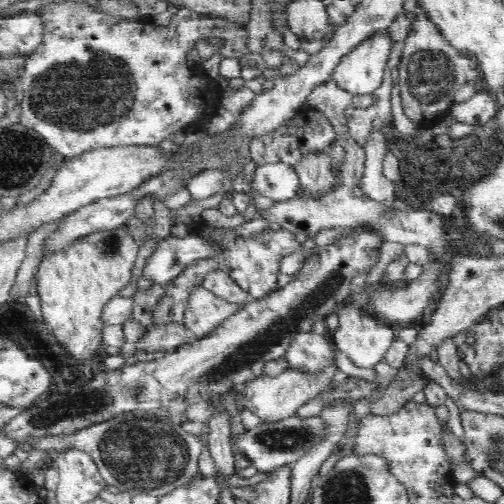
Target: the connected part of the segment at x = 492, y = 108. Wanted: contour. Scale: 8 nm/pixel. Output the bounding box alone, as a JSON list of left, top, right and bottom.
[448,85,497,126]

